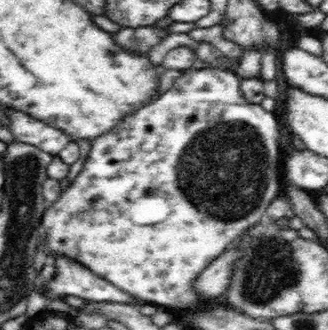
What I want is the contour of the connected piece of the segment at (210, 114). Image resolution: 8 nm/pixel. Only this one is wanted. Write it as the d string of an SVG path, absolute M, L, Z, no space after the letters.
M216 67L189 69L173 81L170 89L148 102L146 107L127 114L116 129L92 141L92 150L80 174L66 190L60 193L58 200L49 204L43 212L41 235L46 248L53 257L66 257L70 261L79 262L96 276L105 278L110 284L135 296L140 302L151 303L169 310L175 308L196 310L211 304L210 298L203 298L203 296L198 298L199 294L196 294L193 286L190 290L188 286L193 284L196 276L212 260L216 260L226 250L226 246L234 238L238 238L246 228L260 222L272 199L276 199L280 194L283 180L279 173L279 166L283 152L280 150L280 126L278 125L280 124L274 112L266 112L260 104L252 104L245 99L240 88L240 78L232 72Z

